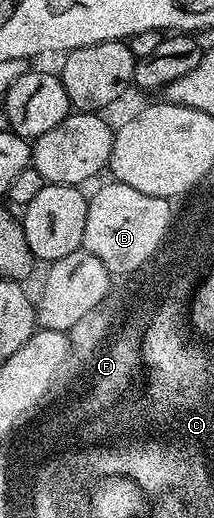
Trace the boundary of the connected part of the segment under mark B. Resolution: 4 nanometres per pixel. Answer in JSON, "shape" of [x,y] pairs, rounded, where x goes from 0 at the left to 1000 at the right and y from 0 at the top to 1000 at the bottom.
{"shape":[[[542,353],[416,384],[407,438],[388,438],[388,479],[444,492],[509,527],[612,519],[710,488],[734,467],[780,454],[794,431],[762,380],[668,376],[668,369],[631,369],[631,361]]]}

